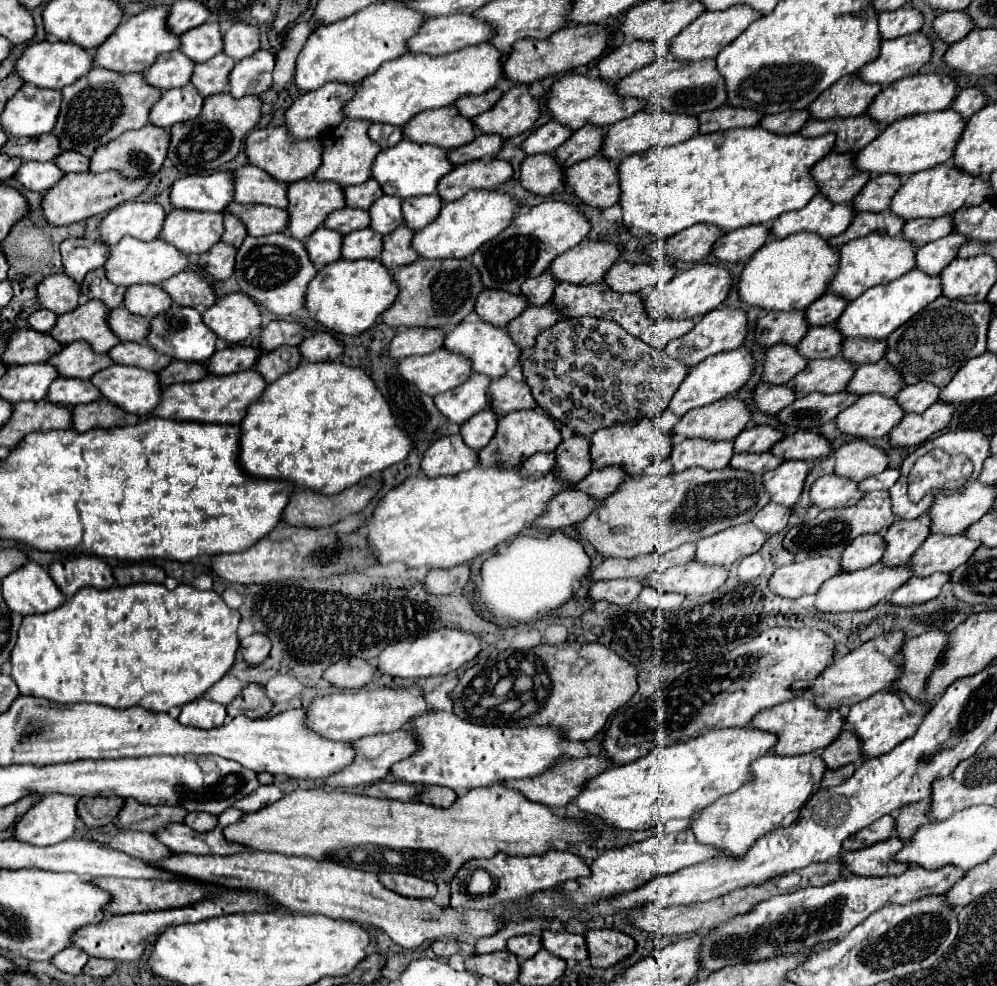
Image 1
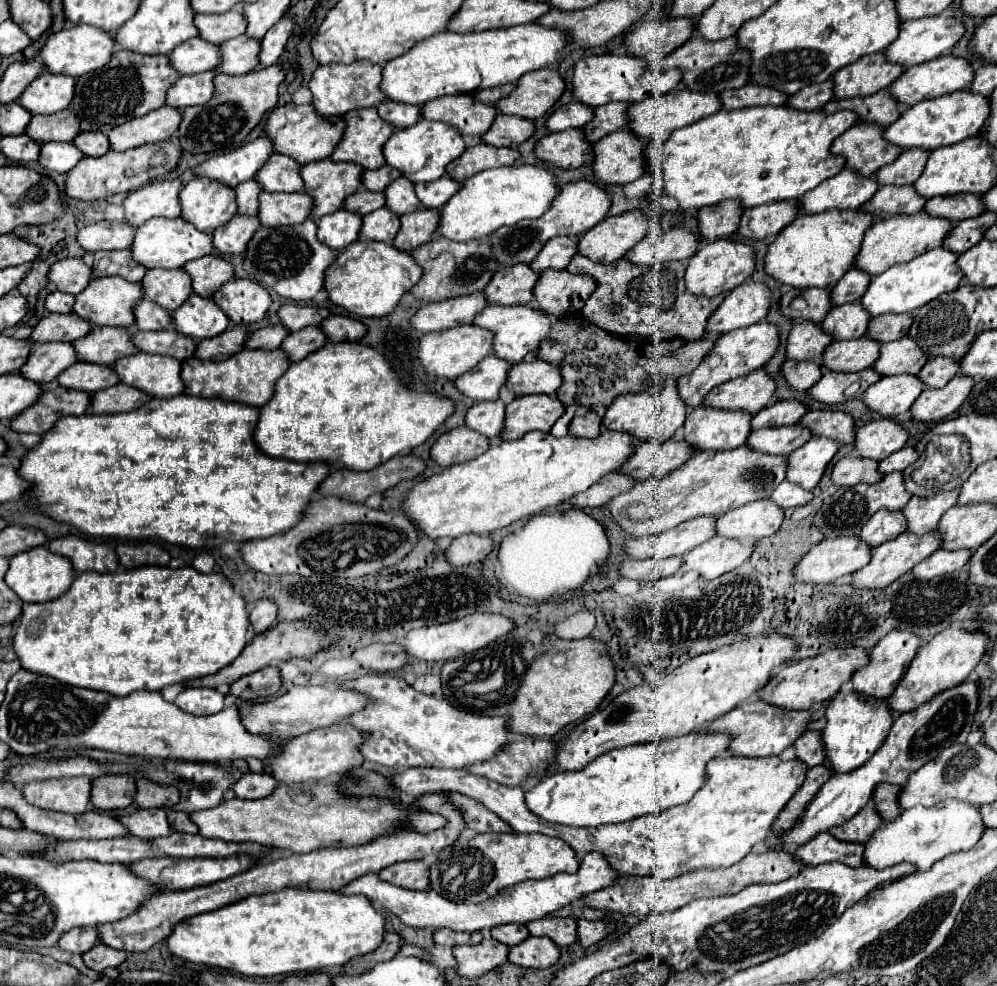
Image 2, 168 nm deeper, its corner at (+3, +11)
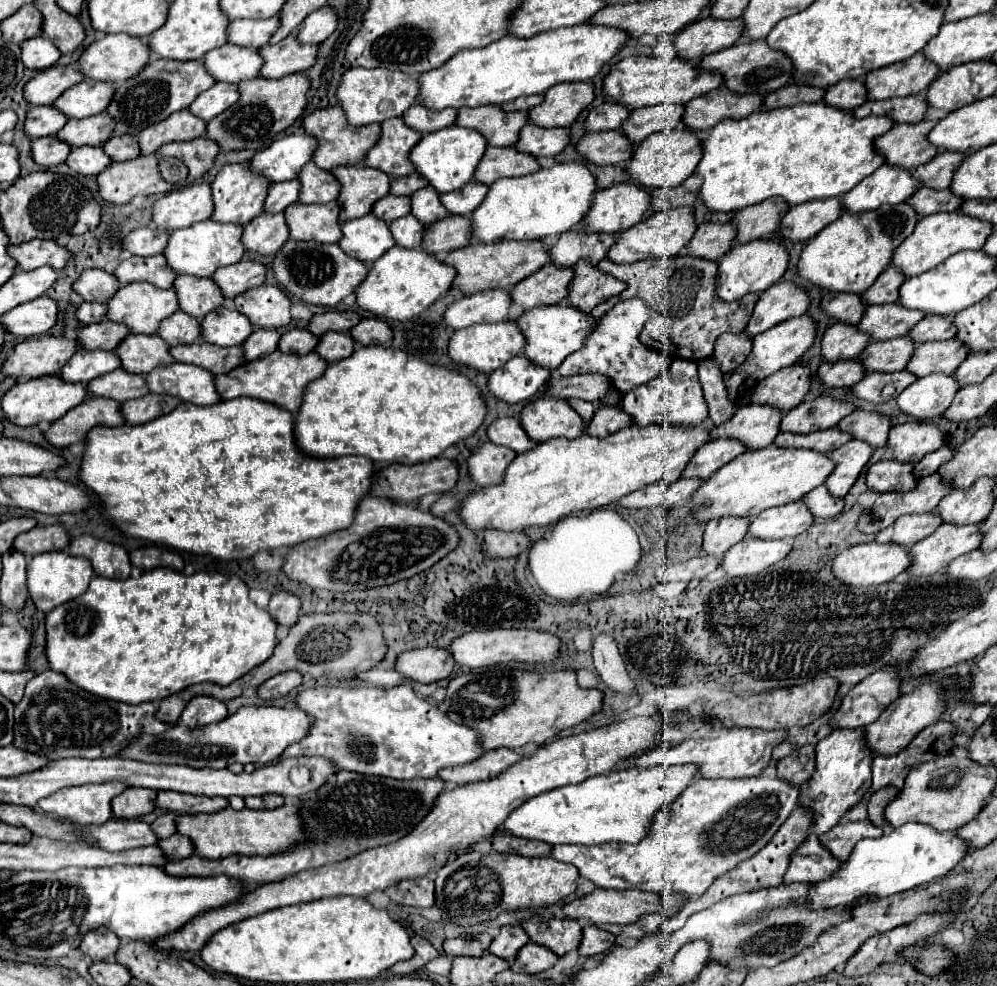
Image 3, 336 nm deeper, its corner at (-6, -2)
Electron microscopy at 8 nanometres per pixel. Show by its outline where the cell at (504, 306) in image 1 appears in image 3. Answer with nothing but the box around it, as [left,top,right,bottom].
[510,265,572,311]

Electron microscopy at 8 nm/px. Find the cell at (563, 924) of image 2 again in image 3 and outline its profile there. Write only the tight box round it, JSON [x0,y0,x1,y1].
[522,919,582,957]

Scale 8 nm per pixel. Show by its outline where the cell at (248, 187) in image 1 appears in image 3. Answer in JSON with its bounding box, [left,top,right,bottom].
[298,161,340,203]

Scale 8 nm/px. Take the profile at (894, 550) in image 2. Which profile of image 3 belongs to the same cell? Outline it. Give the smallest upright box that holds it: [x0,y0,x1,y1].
[906,525,978,577]

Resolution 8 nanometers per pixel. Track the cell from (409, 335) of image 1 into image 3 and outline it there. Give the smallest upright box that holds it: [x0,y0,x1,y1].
[444,291,510,331]

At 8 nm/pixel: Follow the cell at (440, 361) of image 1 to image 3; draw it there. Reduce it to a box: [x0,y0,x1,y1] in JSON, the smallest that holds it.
[448,321,524,375]

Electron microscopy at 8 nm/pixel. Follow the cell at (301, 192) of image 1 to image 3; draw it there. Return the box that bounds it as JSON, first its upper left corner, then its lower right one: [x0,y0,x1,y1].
[332,165,390,223]

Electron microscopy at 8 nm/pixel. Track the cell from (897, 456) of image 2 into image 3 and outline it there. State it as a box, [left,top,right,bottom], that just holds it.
[914,447,954,477]

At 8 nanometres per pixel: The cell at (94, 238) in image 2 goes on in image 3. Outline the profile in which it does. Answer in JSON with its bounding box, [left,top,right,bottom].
[122,227,168,257]

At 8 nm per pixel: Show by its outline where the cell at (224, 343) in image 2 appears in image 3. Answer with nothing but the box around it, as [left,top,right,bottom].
[242,329,280,361]

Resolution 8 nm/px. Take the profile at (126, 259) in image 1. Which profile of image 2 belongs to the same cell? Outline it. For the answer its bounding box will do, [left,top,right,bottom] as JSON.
[131,218,213,268]

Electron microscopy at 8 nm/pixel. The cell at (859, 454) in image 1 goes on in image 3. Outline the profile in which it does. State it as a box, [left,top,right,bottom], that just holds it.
[888,423,944,463]

